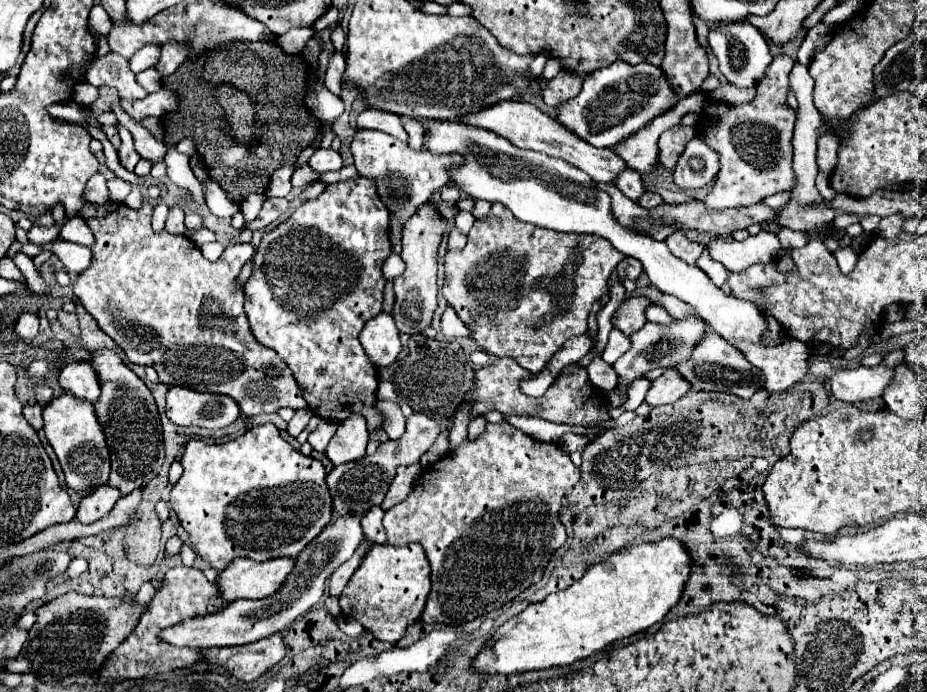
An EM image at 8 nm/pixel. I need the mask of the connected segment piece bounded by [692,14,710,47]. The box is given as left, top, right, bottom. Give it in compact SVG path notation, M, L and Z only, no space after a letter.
M692 14L692 18L695 25L698 42L705 47L710 47L707 39L710 29L709 24L705 23L704 20L695 14Z

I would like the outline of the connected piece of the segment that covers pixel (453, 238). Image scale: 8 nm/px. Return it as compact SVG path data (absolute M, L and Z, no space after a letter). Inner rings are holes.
M451 229L449 231L449 249L453 249L453 251L463 249L465 243L467 243L467 237L459 229Z

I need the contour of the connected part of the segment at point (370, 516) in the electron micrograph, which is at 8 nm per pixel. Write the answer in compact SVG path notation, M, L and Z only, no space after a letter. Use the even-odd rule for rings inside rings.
M375 507L371 509L365 517L363 517L363 531L365 531L365 537L373 543L385 543L386 532L383 527L383 515L385 511L381 507Z

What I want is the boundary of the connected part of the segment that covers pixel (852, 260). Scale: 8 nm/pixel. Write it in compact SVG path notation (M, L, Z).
M851 247L837 249L837 251L835 251L835 259L837 259L839 269L841 269L843 275L849 275L849 273L855 269L855 265L857 265L857 255L853 253Z

